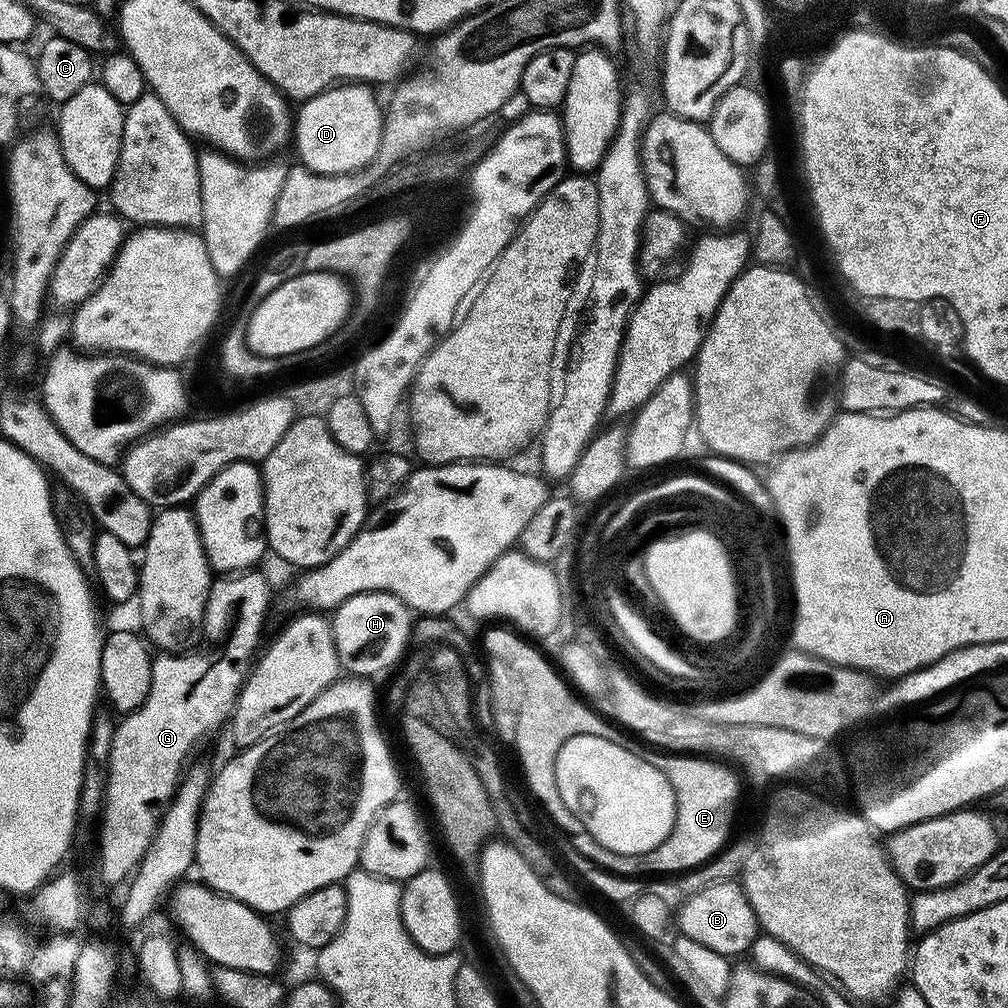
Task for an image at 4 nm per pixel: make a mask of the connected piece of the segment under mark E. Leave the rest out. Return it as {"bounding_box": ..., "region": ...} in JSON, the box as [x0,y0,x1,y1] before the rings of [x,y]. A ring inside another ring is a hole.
{"bounding_box":[654,754,740,874],"region":[[[664,754],[661,760],[658,760],[659,767],[673,781],[680,780],[678,792],[683,799],[678,804],[678,815],[676,818],[676,828],[670,838],[654,854],[656,868],[660,872],[680,872],[687,874],[695,869],[701,869],[709,862],[715,861],[722,852],[725,851],[729,843],[728,835],[732,832],[732,815],[736,812],[736,803],[740,800],[740,780],[736,777],[737,769],[721,762],[716,758],[701,758],[696,754]]]}

